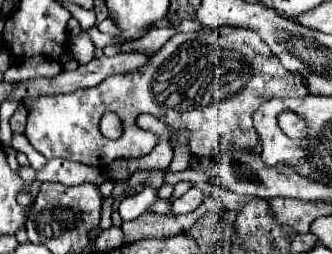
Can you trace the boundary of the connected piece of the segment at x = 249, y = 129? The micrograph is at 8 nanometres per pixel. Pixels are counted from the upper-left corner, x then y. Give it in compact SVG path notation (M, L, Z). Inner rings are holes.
M228 26L218 30L204 28L196 32L176 32L154 56L150 56L152 62L148 62L148 66L140 68L138 72L110 76L102 84L90 90L76 90L70 94L54 94L54 96L38 98L32 106L32 112L28 114L28 126L24 134L30 140L30 144L46 158L66 158L96 168L106 168L116 158L140 158L156 146L158 136L154 136L152 132L144 132L134 124L136 116L142 112L154 114L156 118L168 122L172 130L188 128L192 132L190 152L194 156L214 156L228 148L244 148L244 146L254 148L258 142L258 132L254 132L254 122L252 122L254 110L262 102L274 96L296 98L296 96L306 96L308 90L302 84L302 78L298 74L288 72L262 40L252 42L248 34L252 32L244 28L228 28ZM106 112L114 112L122 120L124 132L118 140L108 140L100 132L100 118Z

